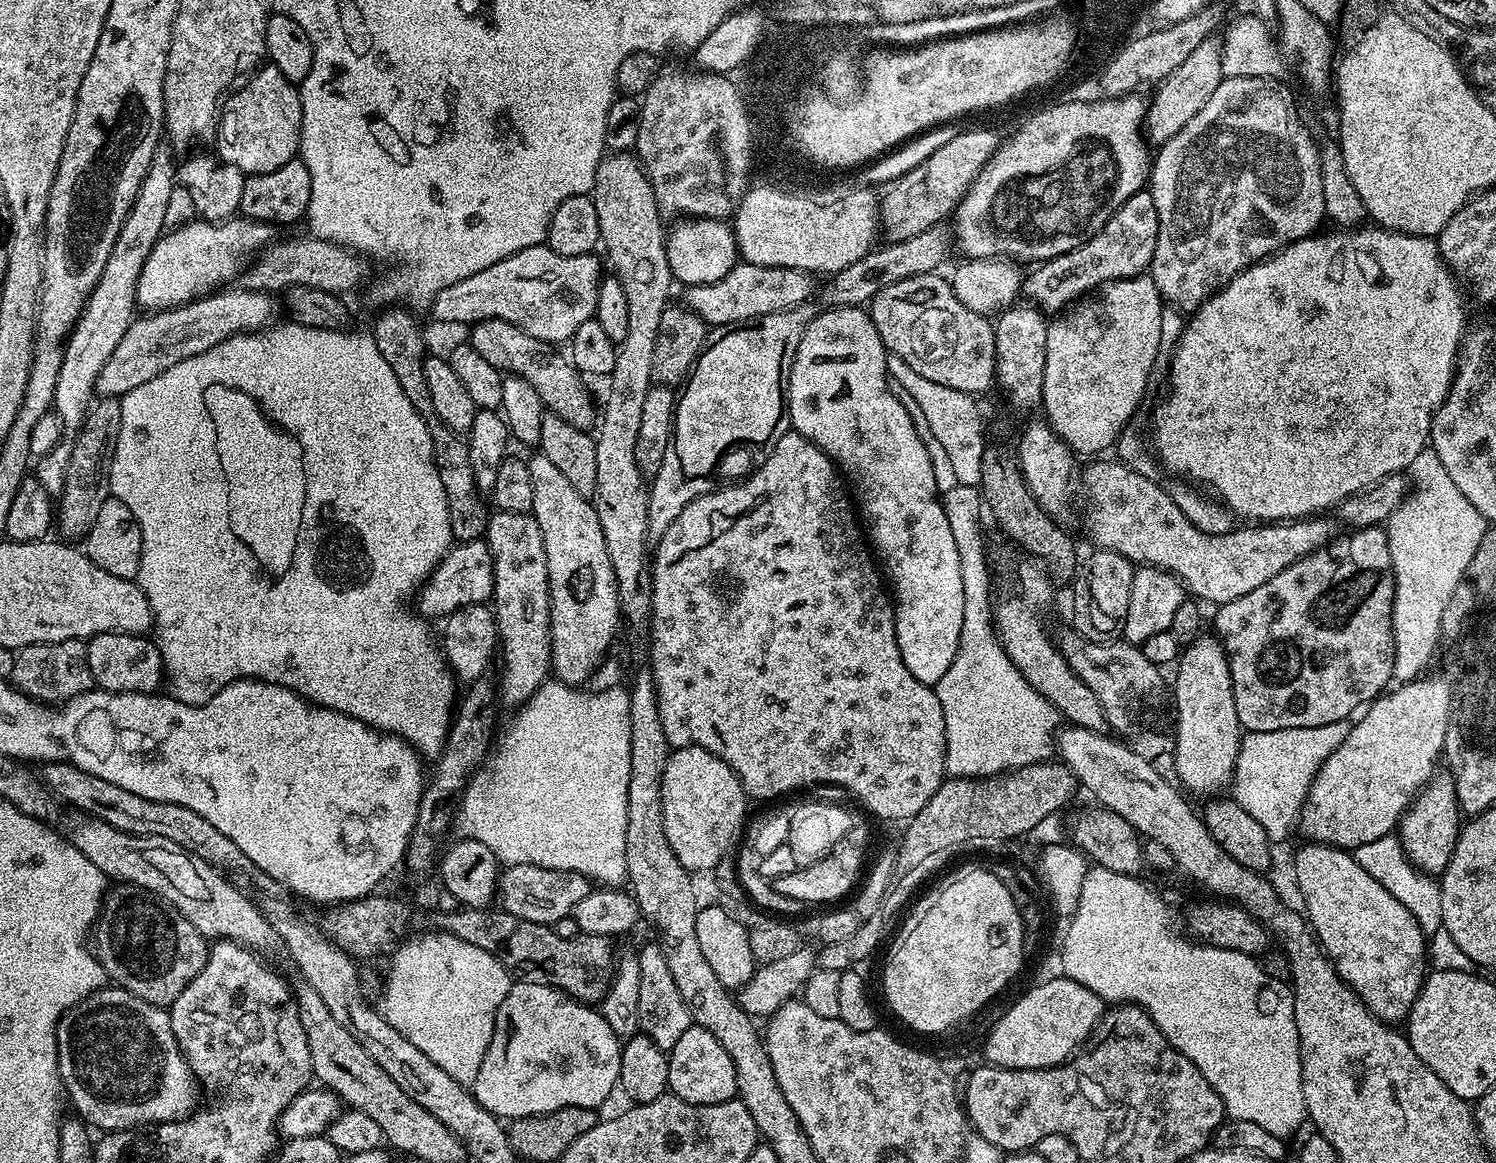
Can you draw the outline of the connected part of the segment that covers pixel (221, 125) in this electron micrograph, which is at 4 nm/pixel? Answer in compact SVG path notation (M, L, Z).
M270 62L251 73L246 83L248 85L241 92L233 91L223 101L214 133L215 155L223 163L253 176L278 170L278 166L286 166L286 162L297 159L300 151L302 102L299 87Z

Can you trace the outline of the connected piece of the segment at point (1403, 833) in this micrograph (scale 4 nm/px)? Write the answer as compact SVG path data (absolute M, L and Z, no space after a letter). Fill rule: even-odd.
M1437 774L1401 816L1398 837L1405 854L1415 868L1427 874L1442 874L1454 854L1454 846L1456 839L1460 837L1461 827L1462 811L1456 797L1455 782L1451 775Z

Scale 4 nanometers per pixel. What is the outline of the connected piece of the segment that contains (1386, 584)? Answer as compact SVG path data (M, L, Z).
M1380 526L1358 528L1349 533L1349 536L1339 537L1339 540L1341 539L1340 556L1336 552L1328 552L1329 550L1312 552L1308 556L1303 556L1298 562L1286 566L1282 574L1274 574L1270 582L1262 582L1262 586L1250 590L1250 594L1242 594L1242 598L1234 598L1234 602L1226 602L1215 609L1216 629L1214 632L1220 643L1224 645L1224 652L1228 655L1228 665L1234 686L1234 706L1238 710L1241 729L1250 732L1269 732L1287 728L1313 728L1326 726L1330 722L1348 720L1355 708L1363 709L1371 704L1393 683L1392 671L1396 647L1392 633L1392 607L1396 597L1396 575L1392 573L1388 533Z

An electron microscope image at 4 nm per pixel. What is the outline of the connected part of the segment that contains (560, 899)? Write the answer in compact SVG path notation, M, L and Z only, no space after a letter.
M509 864L501 871L498 904L501 909L526 922L552 925L572 914L574 906L594 891L593 881L582 874L550 870L533 864Z

